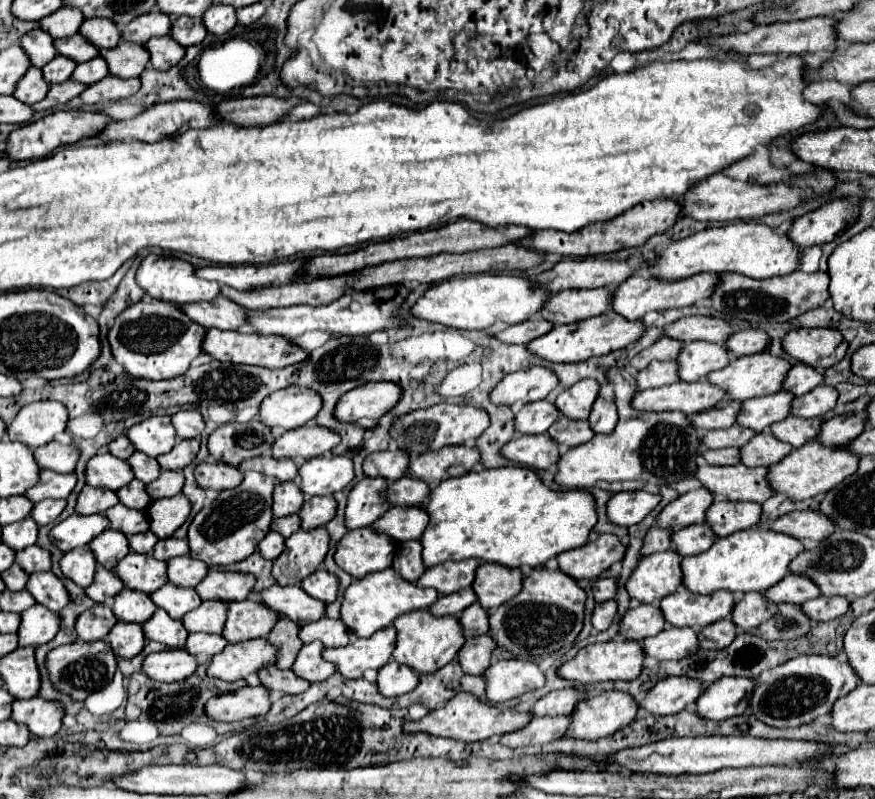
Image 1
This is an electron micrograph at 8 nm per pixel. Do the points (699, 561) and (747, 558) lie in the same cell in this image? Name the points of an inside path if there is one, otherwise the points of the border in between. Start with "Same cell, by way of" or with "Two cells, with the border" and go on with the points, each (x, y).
Same cell, by way of (736, 556), (746, 553)

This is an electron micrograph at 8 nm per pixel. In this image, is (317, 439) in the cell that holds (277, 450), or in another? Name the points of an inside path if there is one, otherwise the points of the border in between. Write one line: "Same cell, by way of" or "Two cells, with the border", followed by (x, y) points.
Same cell, by way of (287, 450)

